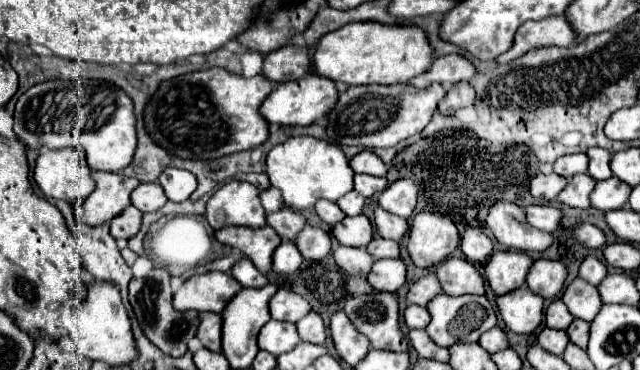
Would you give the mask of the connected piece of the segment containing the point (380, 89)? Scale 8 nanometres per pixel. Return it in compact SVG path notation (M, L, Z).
M409 84L393 86L349 86L341 96L333 112L329 114L329 142L339 146L361 148L389 148L397 142L419 134L431 120L433 112L447 90L441 84L429 88L415 88Z

